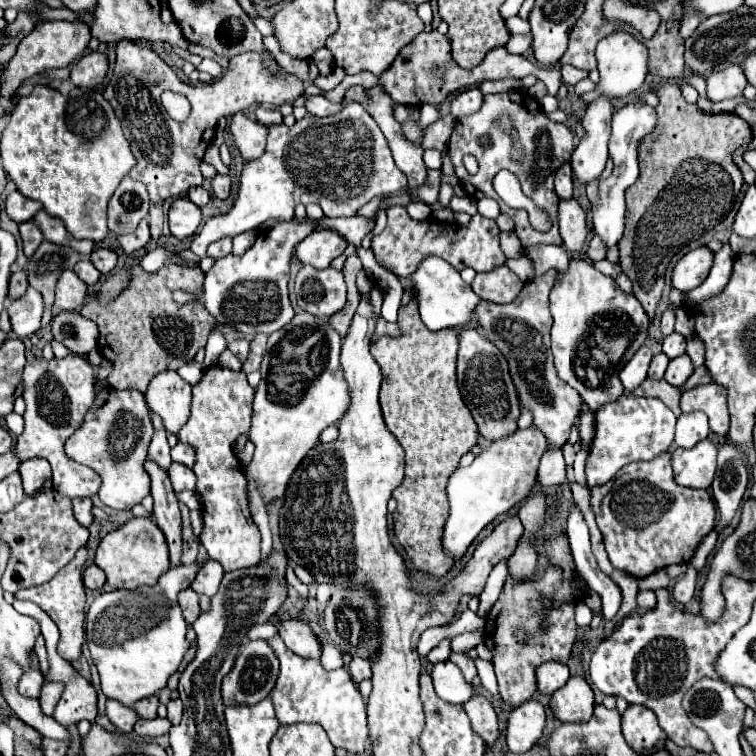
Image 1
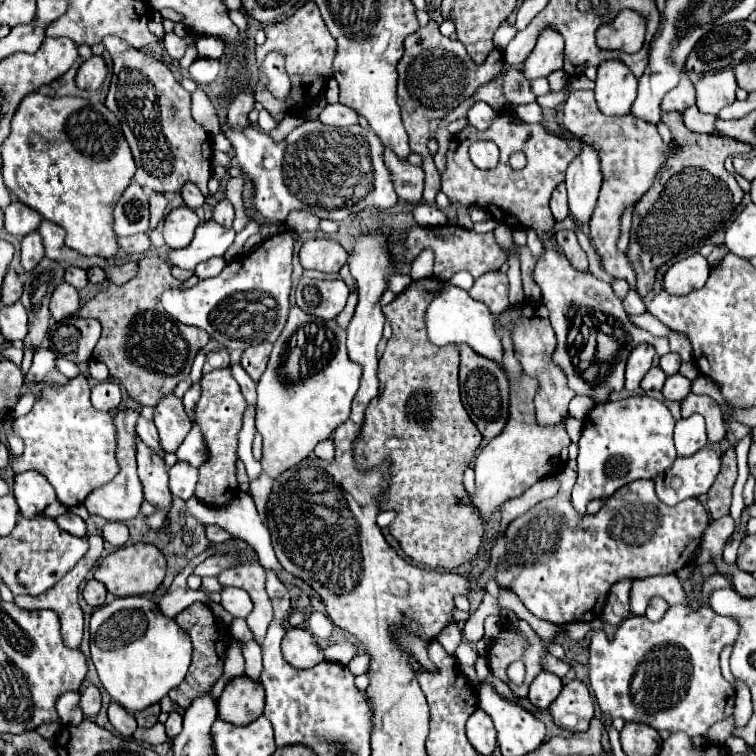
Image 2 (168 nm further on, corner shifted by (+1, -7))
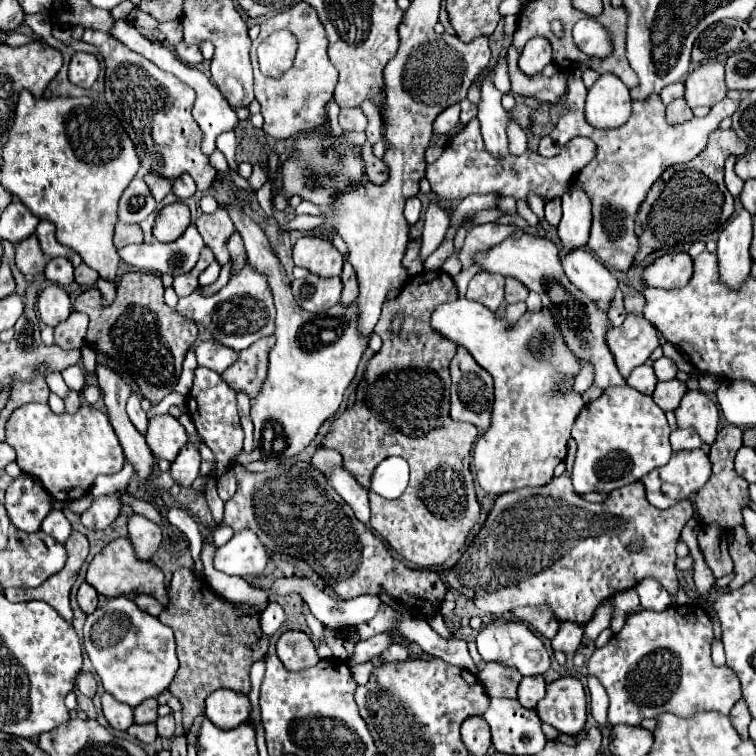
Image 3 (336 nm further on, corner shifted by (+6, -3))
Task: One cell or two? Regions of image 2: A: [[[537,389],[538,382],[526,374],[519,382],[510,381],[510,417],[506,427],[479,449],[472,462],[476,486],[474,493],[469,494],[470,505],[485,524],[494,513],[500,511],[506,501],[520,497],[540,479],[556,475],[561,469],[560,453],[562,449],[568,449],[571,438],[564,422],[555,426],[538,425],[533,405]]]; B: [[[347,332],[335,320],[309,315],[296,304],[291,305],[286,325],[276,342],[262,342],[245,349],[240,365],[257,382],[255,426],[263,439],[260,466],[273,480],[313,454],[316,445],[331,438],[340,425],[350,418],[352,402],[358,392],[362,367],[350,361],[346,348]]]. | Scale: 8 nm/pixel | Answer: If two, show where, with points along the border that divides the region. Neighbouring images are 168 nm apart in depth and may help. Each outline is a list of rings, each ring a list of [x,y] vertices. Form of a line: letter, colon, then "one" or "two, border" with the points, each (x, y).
A: one
B: two, border (273, 342), (265, 369), (257, 381)

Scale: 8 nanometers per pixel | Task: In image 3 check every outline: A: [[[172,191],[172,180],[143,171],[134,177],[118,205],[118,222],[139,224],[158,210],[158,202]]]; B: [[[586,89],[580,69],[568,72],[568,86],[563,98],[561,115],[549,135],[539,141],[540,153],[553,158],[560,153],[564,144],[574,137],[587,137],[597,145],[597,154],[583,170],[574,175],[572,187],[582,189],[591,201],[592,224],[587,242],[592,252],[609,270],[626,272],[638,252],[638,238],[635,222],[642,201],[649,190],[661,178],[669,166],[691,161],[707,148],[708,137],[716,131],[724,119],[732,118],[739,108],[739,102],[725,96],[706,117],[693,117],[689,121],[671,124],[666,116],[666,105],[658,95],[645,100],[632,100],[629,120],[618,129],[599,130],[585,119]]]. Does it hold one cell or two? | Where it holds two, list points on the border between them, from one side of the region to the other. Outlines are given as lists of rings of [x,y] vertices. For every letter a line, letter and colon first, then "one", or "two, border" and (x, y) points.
A: two, border (141, 175), (140, 177), (150, 193), (158, 201)
B: one

